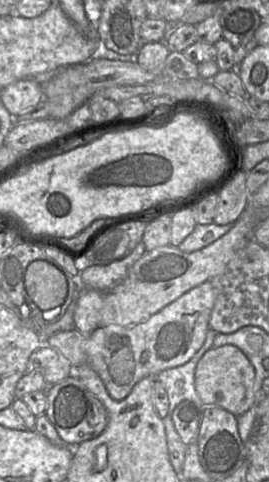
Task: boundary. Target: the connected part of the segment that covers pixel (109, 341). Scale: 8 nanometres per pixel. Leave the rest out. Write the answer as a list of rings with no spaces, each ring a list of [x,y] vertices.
[[[206,281],[199,286],[196,286],[192,288],[191,290],[187,291],[184,293],[182,296],[180,296],[178,299],[173,301],[172,303],[168,304],[164,308],[162,308],[160,311],[152,315],[147,321],[136,324],[134,326],[122,326],[118,324],[110,324],[107,326],[98,326],[89,336],[84,336],[82,335],[78,330],[72,329],[68,331],[59,331],[56,332],[49,337],[47,337],[44,340],[44,343],[49,345],[52,348],[57,349],[60,353],[66,357],[70,363],[75,367],[75,366],[80,366],[82,364],[88,364],[93,368],[95,372],[100,376],[101,380],[103,381],[108,394],[115,400],[122,400],[126,398],[134,385],[142,378],[146,376],[154,376],[156,377],[160,372],[163,370],[169,369],[169,368],[174,368],[178,366],[182,366],[185,363],[187,363],[195,354],[196,352],[202,347],[208,330],[210,329],[209,327],[209,319],[210,315],[212,312],[212,309],[214,307],[216,299],[216,294],[215,294],[215,288],[213,287],[212,283],[210,281]]]

